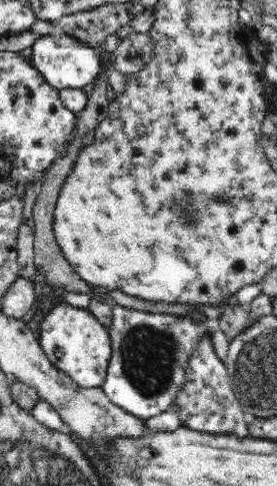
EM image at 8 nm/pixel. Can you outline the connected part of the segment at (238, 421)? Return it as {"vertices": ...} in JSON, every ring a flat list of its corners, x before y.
{"vertices":[[206,332,192,352,187,365,186,382,174,402,174,410,178,411,182,425,192,430,212,432,212,434,234,434,244,438,248,436,248,424,244,420,244,411,236,398,226,366,218,359,212,345,211,333]]}

